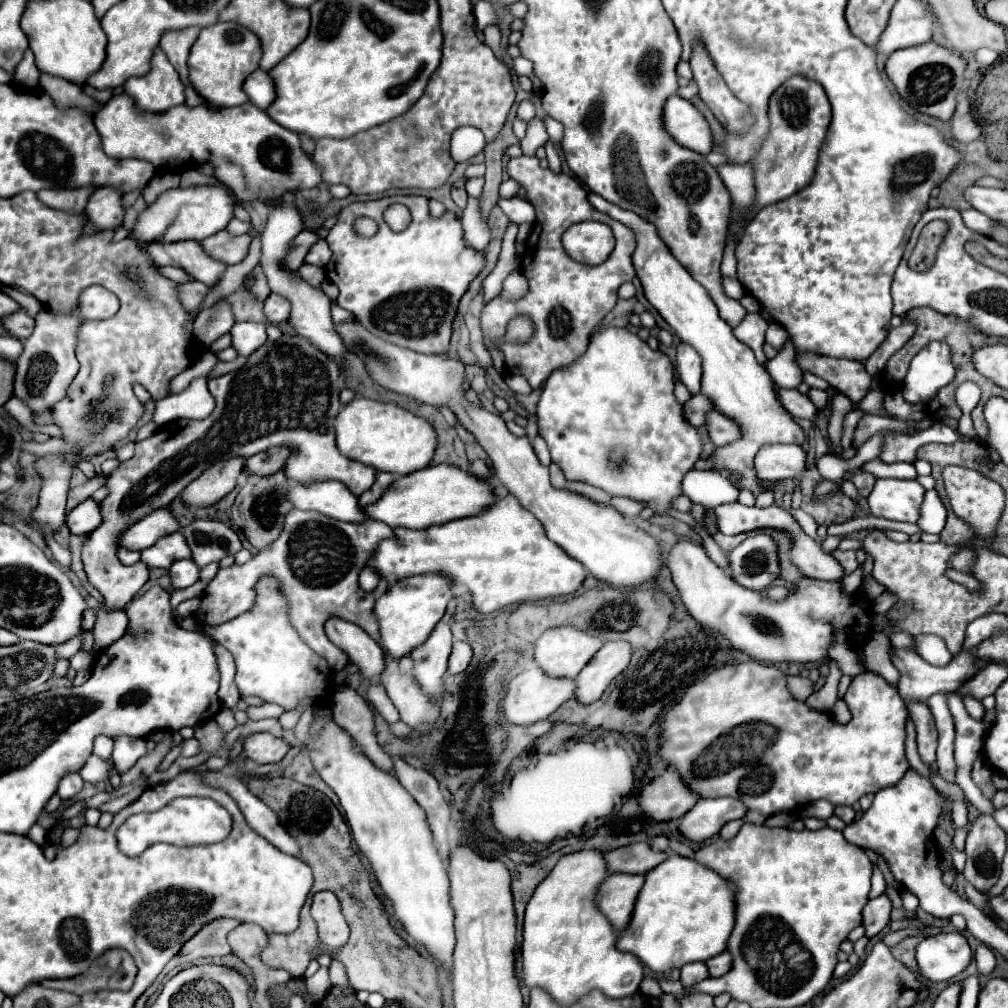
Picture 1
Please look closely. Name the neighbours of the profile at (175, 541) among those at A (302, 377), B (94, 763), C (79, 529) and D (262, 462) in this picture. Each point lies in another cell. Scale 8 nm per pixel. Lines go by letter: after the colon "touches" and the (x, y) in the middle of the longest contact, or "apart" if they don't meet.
A: touches (145, 564)
B: apart
C: apart
D: apart

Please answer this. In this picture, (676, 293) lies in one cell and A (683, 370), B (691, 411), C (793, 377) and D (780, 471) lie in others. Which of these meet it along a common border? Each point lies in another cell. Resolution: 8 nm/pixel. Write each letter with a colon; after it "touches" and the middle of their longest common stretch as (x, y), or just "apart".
A: touches (700, 361)
B: touches (707, 399)
C: touches (769, 374)
D: touches (766, 445)

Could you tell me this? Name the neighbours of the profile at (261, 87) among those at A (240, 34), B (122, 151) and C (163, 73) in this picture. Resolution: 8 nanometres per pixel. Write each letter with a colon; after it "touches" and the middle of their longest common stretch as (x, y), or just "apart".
A: touches (244, 81)
B: touches (256, 105)
C: apart

